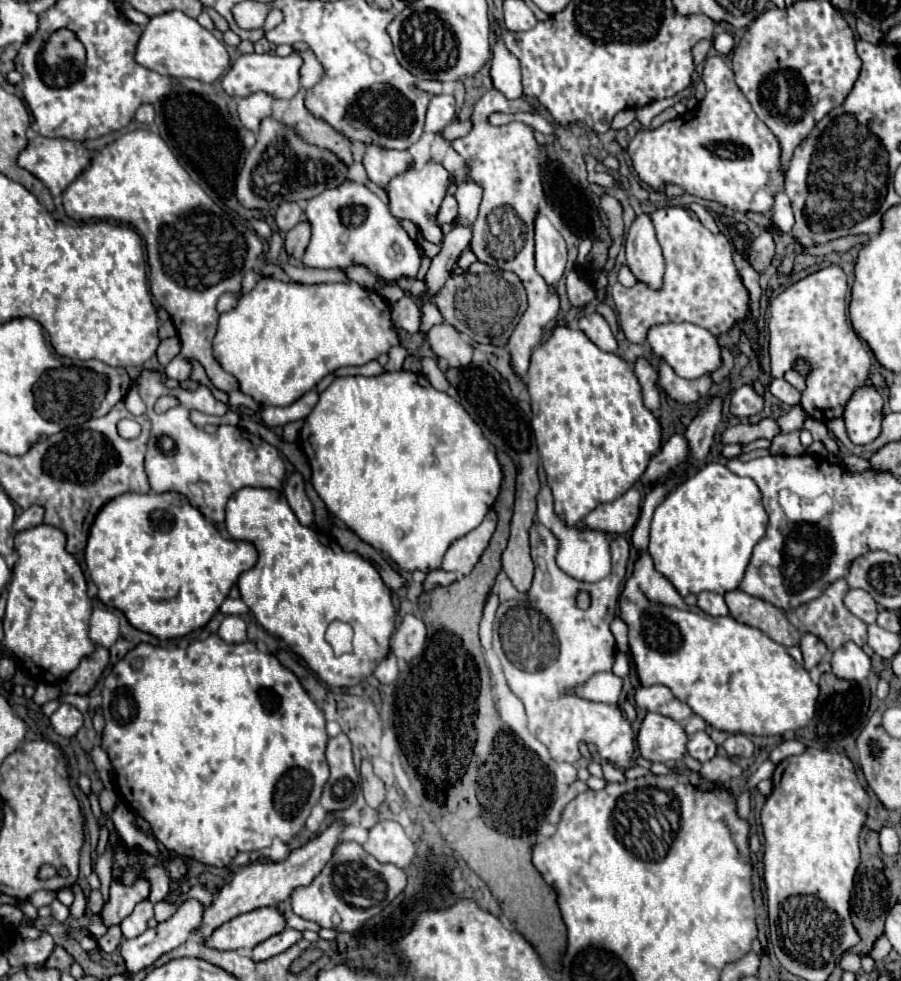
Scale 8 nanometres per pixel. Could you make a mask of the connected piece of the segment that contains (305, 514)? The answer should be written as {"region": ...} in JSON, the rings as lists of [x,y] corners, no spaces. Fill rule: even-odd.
{"region":[[[294,472],[286,486],[284,486],[284,496],[292,508],[292,512],[296,514],[298,522],[302,526],[312,526],[314,524],[314,508],[312,508],[312,502],[308,500],[306,492],[304,492],[304,480],[298,472]]]}

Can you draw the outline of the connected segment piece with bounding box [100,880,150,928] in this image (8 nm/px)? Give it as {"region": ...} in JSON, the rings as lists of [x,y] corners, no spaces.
{"region":[[[138,880],[134,886],[122,886],[120,882],[112,882],[110,884],[110,898],[104,904],[100,918],[104,922],[106,928],[120,924],[138,902],[142,902],[144,898],[148,898],[150,894],[150,884],[146,880]]]}

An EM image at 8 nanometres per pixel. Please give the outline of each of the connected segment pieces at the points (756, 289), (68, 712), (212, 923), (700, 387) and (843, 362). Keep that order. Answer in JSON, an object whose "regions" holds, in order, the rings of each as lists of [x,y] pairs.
{"regions":[[[[734,250],[732,257],[743,283],[749,291],[751,314],[754,322],[757,323],[760,311],[759,300],[763,294],[763,290],[759,285],[759,274],[750,266],[739,251]]],[[[60,704],[60,708],[50,716],[50,726],[54,728],[56,734],[72,738],[82,726],[82,714],[78,712],[78,708],[70,704]]],[[[332,824],[328,830],[324,830],[322,834],[312,838],[310,842],[306,842],[302,848],[290,852],[290,856],[286,860],[282,860],[282,862],[252,862],[252,864],[240,868],[234,874],[234,878],[220,890],[218,898],[210,906],[204,906],[202,922],[194,930],[194,934],[200,940],[206,940],[224,922],[228,922],[228,920],[232,920],[232,918],[236,918],[236,916],[240,916],[244,912],[250,912],[254,908],[276,906],[282,900],[286,900],[294,892],[294,888],[308,886],[320,874],[320,870],[326,866],[326,862],[332,858],[334,846],[338,844],[336,836],[342,830],[344,830],[342,824]]],[[[660,360],[660,380],[658,380],[658,384],[676,402],[690,404],[690,402],[698,402],[702,396],[706,396],[712,382],[708,380],[708,376],[702,376],[702,378],[696,378],[696,380],[680,378],[680,376],[674,374],[674,370],[666,362]]],[[[832,264],[788,286],[770,304],[768,336],[772,378],[782,378],[784,372],[792,370],[796,358],[806,358],[812,364],[812,374],[806,378],[806,390],[800,404],[810,418],[820,422],[842,416],[844,404],[854,388],[866,382],[870,370],[870,354],[846,318],[846,292],[846,274],[840,266]]]]}

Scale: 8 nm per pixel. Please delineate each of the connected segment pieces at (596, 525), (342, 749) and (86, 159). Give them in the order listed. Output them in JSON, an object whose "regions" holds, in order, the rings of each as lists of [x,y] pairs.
{"regions":[[[[630,488],[620,498],[598,504],[584,518],[584,524],[590,526],[592,530],[602,530],[602,532],[614,532],[614,534],[628,532],[634,528],[640,516],[640,504],[642,504],[640,492],[636,488]]],[[[346,734],[328,740],[326,760],[330,766],[330,780],[324,786],[320,804],[326,812],[346,810],[360,794],[360,776],[352,762],[352,746]]],[[[32,138],[28,140],[28,146],[18,154],[18,166],[40,178],[46,188],[58,196],[66,190],[68,184],[72,184],[90,164],[90,156],[86,154],[86,146],[82,142],[66,140],[66,138]]]]}

